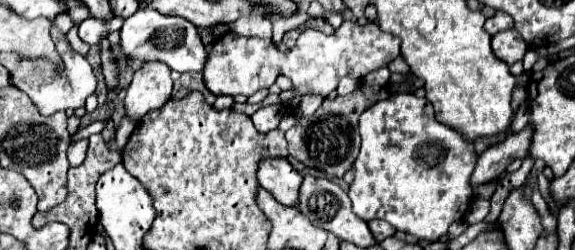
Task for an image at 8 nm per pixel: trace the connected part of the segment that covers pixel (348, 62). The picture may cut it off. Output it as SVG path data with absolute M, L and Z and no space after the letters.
M345 20L331 36L307 28L297 38L297 44L287 52L275 48L271 40L248 38L238 36L235 32L225 32L215 40L213 48L207 52L209 60L205 62L203 82L207 90L213 92L215 96L243 94L249 97L261 88L270 88L275 80L271 76L283 74L293 82L294 88L281 92L281 104L284 107L297 107L303 94L311 92L329 96L329 92L337 88L337 82L343 76L359 80L369 72L387 66L391 60L399 56L399 46L401 46L399 38L393 34L385 34L383 30L379 30L375 22L359 24L355 20Z

